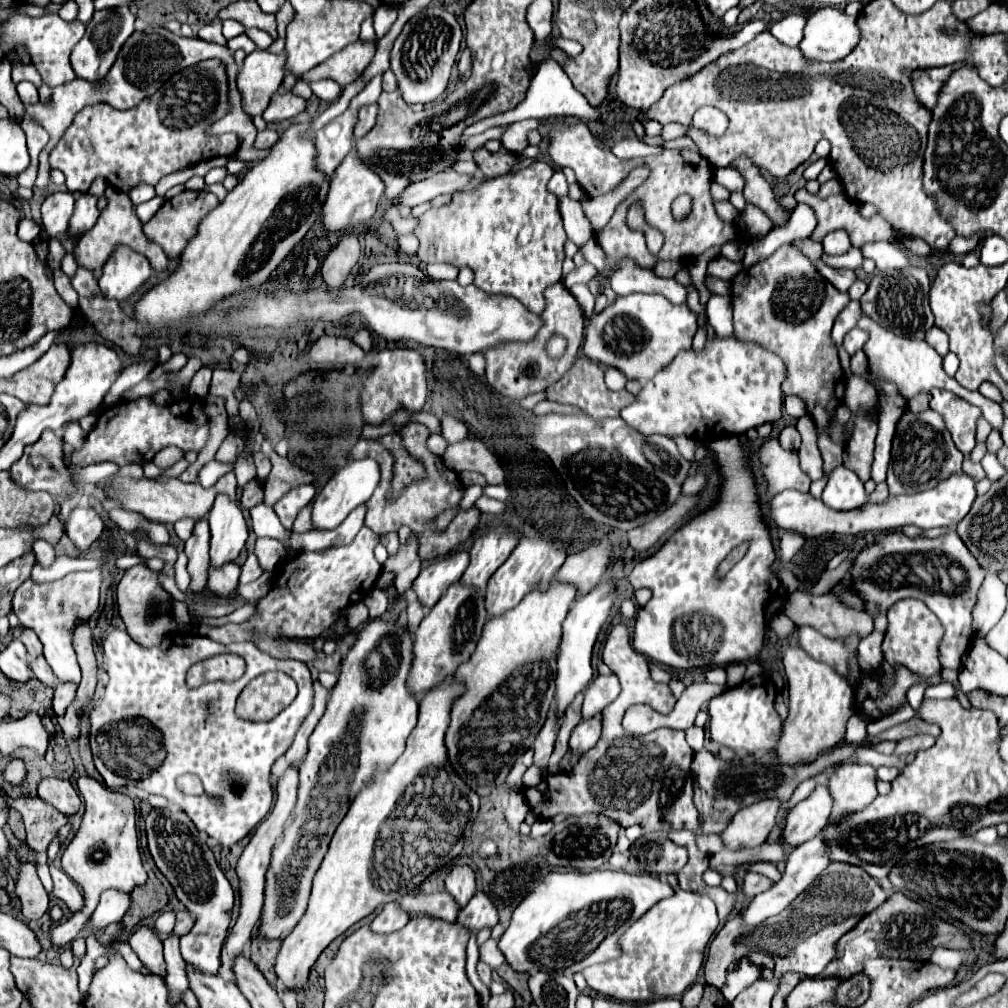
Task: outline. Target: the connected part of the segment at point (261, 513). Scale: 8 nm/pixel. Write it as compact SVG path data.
M260 503L260 505L250 509L250 517L252 517L252 529L254 529L254 533L258 537L274 537L274 539L278 539L282 543L288 541L288 535L292 531L288 531L288 529L284 529L280 525L278 515L274 513L272 507Z

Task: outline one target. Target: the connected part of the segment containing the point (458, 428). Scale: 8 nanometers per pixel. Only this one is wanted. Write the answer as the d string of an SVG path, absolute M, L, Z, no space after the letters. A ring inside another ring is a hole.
M446 411L442 417L442 435L448 439L448 443L456 443L468 437L468 427L456 415Z

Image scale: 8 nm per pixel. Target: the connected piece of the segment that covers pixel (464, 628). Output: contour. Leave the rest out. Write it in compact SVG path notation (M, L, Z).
M454 583L448 587L446 595L432 607L432 611L422 619L418 629L414 631L416 643L412 643L412 675L408 677L408 691L414 695L424 695L436 683L444 681L452 675L458 665L466 663L482 635L482 627L488 619L484 611L484 593L474 587L464 587L462 583Z

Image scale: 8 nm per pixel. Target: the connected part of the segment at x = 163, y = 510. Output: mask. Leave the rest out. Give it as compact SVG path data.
M232 471L228 475L222 475L212 487L202 487L200 483L184 483L174 477L158 477L158 479L144 477L140 481L114 479L112 487L114 487L114 495L122 501L124 509L138 511L146 519L154 519L160 523L176 523L178 519L184 519L184 517L190 517L192 521L200 521L210 513L212 503L216 499L216 495L220 495L220 493L232 495L232 499L236 499L236 477Z

